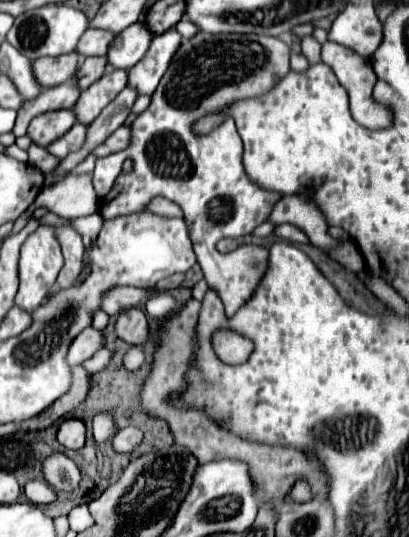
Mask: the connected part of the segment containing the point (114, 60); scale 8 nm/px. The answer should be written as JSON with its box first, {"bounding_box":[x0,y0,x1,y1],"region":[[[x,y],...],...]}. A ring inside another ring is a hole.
{"bounding_box":[107,17,155,69],"region":[[[141,17],[139,23],[123,29],[115,37],[115,41],[113,41],[113,45],[107,53],[111,67],[115,67],[115,69],[135,67],[139,63],[139,59],[145,57],[153,37],[155,35],[151,33],[151,29],[147,29],[147,21],[143,17]]]}

